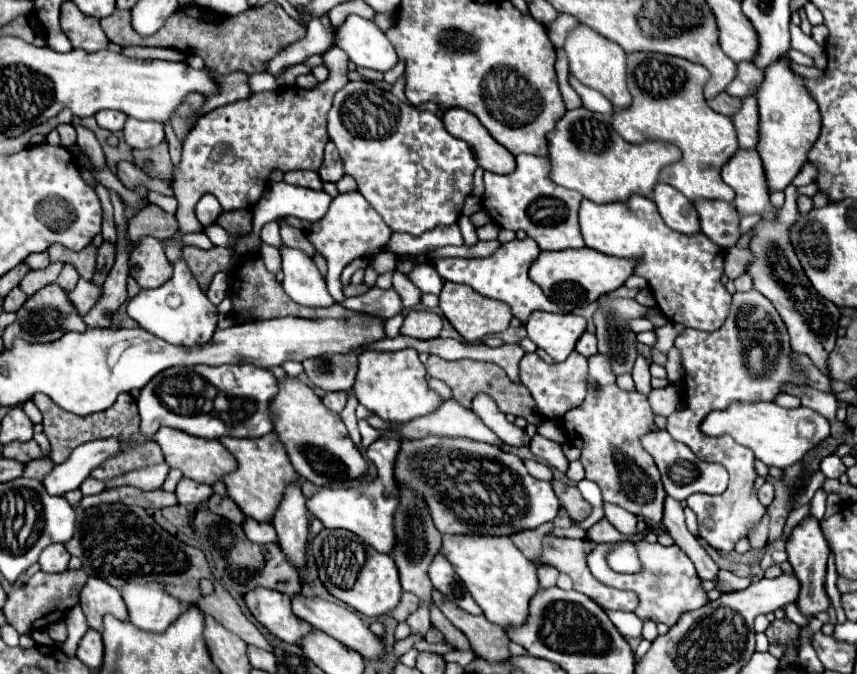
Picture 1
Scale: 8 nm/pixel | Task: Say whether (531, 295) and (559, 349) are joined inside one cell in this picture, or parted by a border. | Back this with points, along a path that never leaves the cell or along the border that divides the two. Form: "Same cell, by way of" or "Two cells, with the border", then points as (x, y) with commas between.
Two cells, with the border (525, 325), (527, 325), (530, 315), (538, 311), (562, 315), (568, 313)

